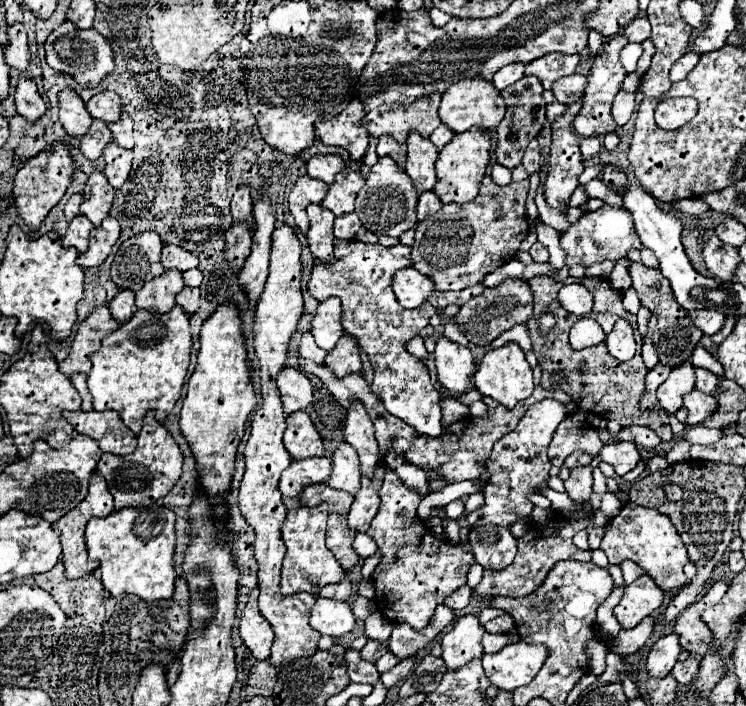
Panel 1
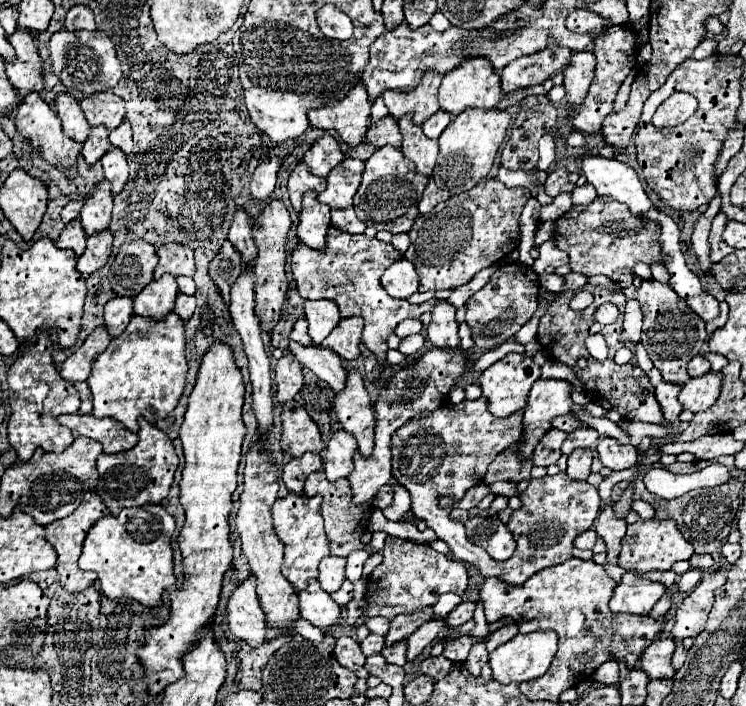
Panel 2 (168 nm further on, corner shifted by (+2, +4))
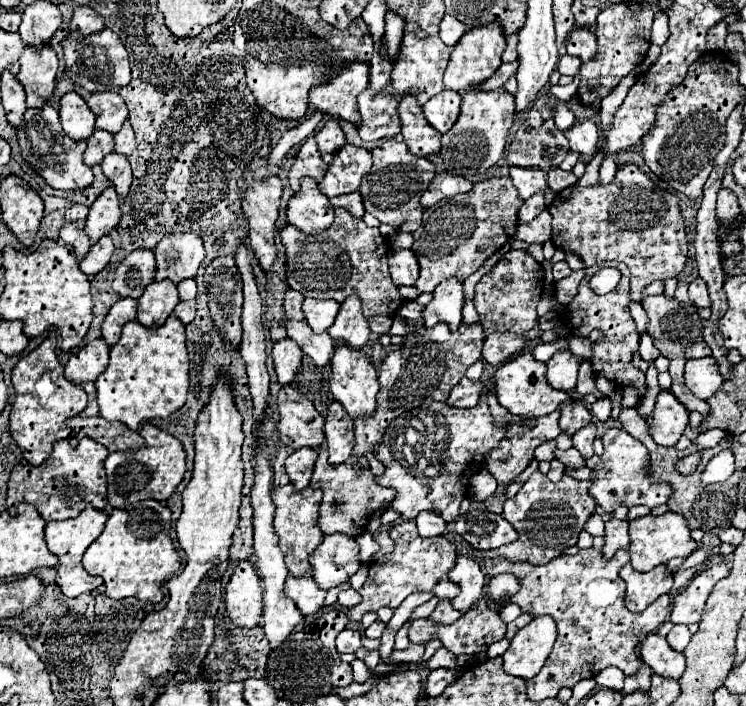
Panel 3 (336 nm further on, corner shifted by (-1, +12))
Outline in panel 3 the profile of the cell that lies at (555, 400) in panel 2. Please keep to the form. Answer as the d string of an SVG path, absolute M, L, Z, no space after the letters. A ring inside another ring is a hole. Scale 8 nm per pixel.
M569 350L557 352L547 362L547 382L549 382L549 386L563 390L563 392L573 392L575 384L577 384L579 364L581 364L581 358L571 354Z

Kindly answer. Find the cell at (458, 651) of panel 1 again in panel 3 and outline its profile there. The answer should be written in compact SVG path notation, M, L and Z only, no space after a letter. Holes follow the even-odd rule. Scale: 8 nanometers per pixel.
M457 554L455 568L449 572L449 578L461 586L461 594L451 600L453 608L459 612L467 612L483 594L485 574L481 566L463 554Z

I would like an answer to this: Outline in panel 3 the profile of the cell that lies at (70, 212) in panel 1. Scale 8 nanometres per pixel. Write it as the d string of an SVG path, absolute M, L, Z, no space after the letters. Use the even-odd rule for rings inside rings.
M73 204L71 208L67 208L65 212L65 220L85 220L87 218L87 206L83 204Z

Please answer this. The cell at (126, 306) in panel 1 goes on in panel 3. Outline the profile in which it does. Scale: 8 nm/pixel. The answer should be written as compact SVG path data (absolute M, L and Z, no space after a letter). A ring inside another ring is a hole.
M119 298L109 308L109 314L105 316L105 322L103 322L103 338L113 346L119 340L119 336L121 336L123 324L135 320L135 314L137 314L135 300L133 298Z

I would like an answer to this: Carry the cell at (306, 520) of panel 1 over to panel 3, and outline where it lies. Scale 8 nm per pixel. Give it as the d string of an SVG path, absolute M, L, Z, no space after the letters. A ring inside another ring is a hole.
M293 484L273 488L273 504L275 504L275 522L273 528L279 534L279 548L285 556L285 564L291 576L305 576L311 568L309 554L323 542L323 532L319 528L319 502L321 490L313 492L297 492Z

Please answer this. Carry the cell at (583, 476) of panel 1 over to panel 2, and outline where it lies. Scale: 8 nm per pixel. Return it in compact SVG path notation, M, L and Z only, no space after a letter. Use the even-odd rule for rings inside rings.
M576 448L568 456L568 470L566 470L566 474L570 478L576 478L576 480L586 480L588 474L592 472L590 464L592 464L592 450L590 448Z

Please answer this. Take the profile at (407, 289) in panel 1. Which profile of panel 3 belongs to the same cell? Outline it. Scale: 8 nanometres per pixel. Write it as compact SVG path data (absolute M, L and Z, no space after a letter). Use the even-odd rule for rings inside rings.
M391 250L389 252L389 272L397 286L413 286L419 278L419 264L411 250Z

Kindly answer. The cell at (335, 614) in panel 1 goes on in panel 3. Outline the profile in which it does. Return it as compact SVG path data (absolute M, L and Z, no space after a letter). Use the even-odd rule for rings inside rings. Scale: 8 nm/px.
M307 572L301 578L295 576L287 576L285 580L285 594L297 604L297 608L305 614L305 616L315 616L317 612L323 610L323 602L325 602L325 590L321 590L313 576Z

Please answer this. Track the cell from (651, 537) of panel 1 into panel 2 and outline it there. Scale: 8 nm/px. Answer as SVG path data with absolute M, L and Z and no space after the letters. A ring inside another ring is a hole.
M638 520L634 524L628 524L626 536L622 540L622 552L618 556L618 564L628 572L650 572L650 570L670 570L674 562L678 560L690 560L694 554L694 548L690 548L690 542L684 540L684 536L678 532L674 520Z

